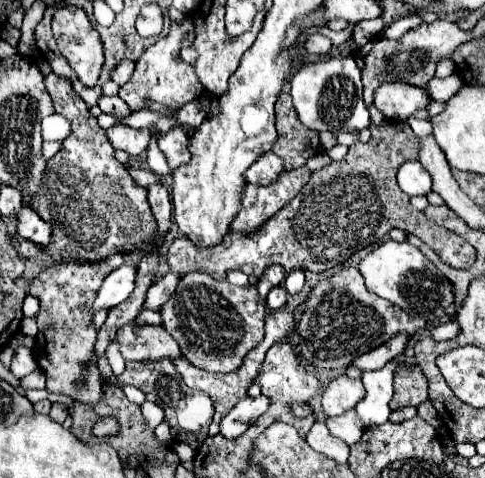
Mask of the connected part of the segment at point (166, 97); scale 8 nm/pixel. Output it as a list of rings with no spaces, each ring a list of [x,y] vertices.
[[[189,17],[183,18],[181,22],[171,22],[169,34],[165,38],[161,38],[159,42],[151,44],[141,54],[141,58],[135,64],[135,72],[133,72],[131,80],[119,88],[119,98],[123,98],[129,104],[131,110],[147,108],[147,104],[145,104],[147,98],[151,98],[159,104],[171,106],[171,108],[179,108],[179,106],[196,99],[203,88],[193,66],[184,63],[181,56],[179,56],[181,48],[191,46],[194,39],[195,23],[190,22]]]

